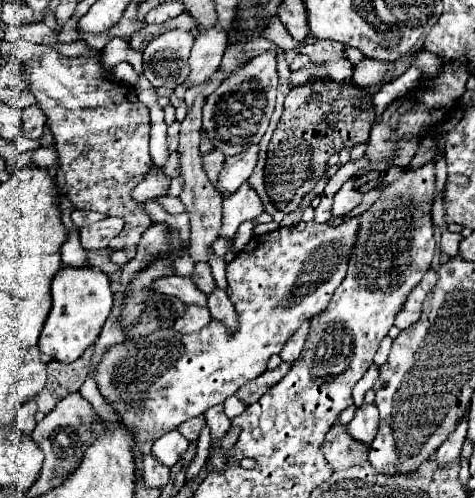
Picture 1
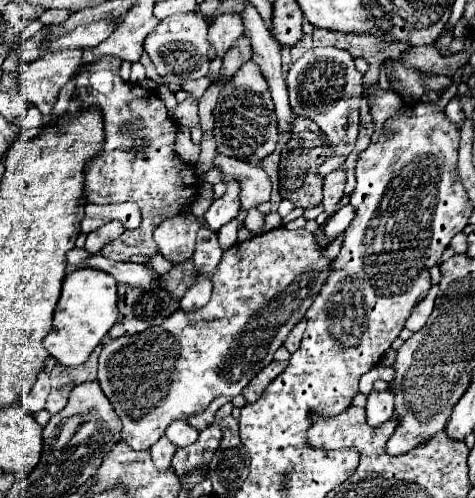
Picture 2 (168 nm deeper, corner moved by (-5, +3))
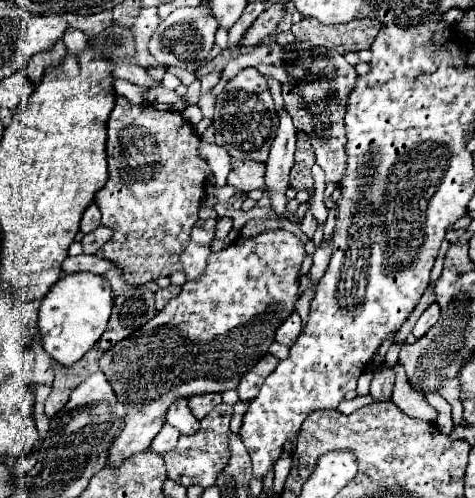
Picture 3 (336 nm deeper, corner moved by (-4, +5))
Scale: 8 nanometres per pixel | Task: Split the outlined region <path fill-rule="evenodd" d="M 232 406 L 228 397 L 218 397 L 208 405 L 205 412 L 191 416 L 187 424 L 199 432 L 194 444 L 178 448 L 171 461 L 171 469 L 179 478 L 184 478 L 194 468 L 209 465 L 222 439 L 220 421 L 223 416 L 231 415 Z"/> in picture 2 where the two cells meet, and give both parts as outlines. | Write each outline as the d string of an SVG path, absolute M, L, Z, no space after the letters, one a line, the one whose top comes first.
M218 397L208 405L205 412L201 412L197 414L197 416L191 416L190 420L187 421L187 424L190 424L194 430L197 430L197 432L200 433L202 429L208 428L210 424L214 423L216 413L219 412L220 407L227 402L230 402L228 397Z
M231 402L223 404L219 412L216 413L214 423L200 431L194 444L187 448L177 449L174 453L174 459L171 461L171 469L175 475L184 478L194 468L209 465L214 452L217 451L218 445L220 445L220 439L222 439L221 418L231 415L232 409L234 409L234 406Z

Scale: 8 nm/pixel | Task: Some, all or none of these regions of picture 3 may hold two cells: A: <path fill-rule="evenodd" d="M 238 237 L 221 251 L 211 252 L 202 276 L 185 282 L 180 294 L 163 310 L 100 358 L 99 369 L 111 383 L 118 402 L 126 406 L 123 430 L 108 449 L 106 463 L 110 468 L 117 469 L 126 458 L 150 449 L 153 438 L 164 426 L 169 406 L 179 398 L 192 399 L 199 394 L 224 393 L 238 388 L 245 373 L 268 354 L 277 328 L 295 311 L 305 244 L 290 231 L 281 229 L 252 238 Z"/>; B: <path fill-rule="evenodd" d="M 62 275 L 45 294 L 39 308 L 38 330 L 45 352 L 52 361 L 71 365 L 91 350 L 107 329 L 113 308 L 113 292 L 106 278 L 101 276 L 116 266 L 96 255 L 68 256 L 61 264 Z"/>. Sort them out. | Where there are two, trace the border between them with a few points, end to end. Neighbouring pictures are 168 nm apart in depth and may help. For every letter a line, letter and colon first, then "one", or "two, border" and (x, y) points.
A: one
B: two, border (63, 274), (67, 272), (91, 271), (100, 275)

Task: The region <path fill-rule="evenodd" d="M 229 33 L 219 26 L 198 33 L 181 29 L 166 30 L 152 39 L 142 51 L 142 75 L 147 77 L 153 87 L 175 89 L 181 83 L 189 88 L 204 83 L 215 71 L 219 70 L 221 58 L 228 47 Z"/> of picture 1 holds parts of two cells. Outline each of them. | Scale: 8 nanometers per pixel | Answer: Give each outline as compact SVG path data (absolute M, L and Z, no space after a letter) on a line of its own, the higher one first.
M219 26L195 33L195 42L189 56L190 75L185 80L189 88L204 83L219 70L221 58L228 47L229 33Z
M181 29L166 30L152 39L142 51L142 75L153 87L175 89L190 75L189 56L195 33Z

